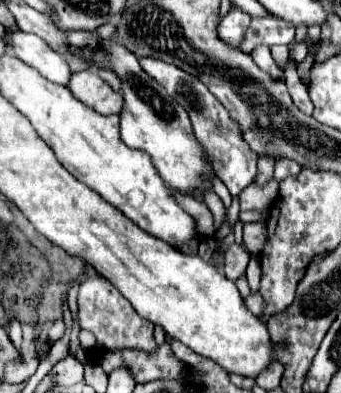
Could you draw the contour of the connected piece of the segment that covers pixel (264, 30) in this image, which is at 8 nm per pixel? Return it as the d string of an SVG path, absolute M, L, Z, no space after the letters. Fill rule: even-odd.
M253 19L247 29L247 39L243 39L243 47L239 47L245 53L251 53L251 47L257 47L259 43L265 45L289 45L295 39L295 27L287 21L279 19Z

